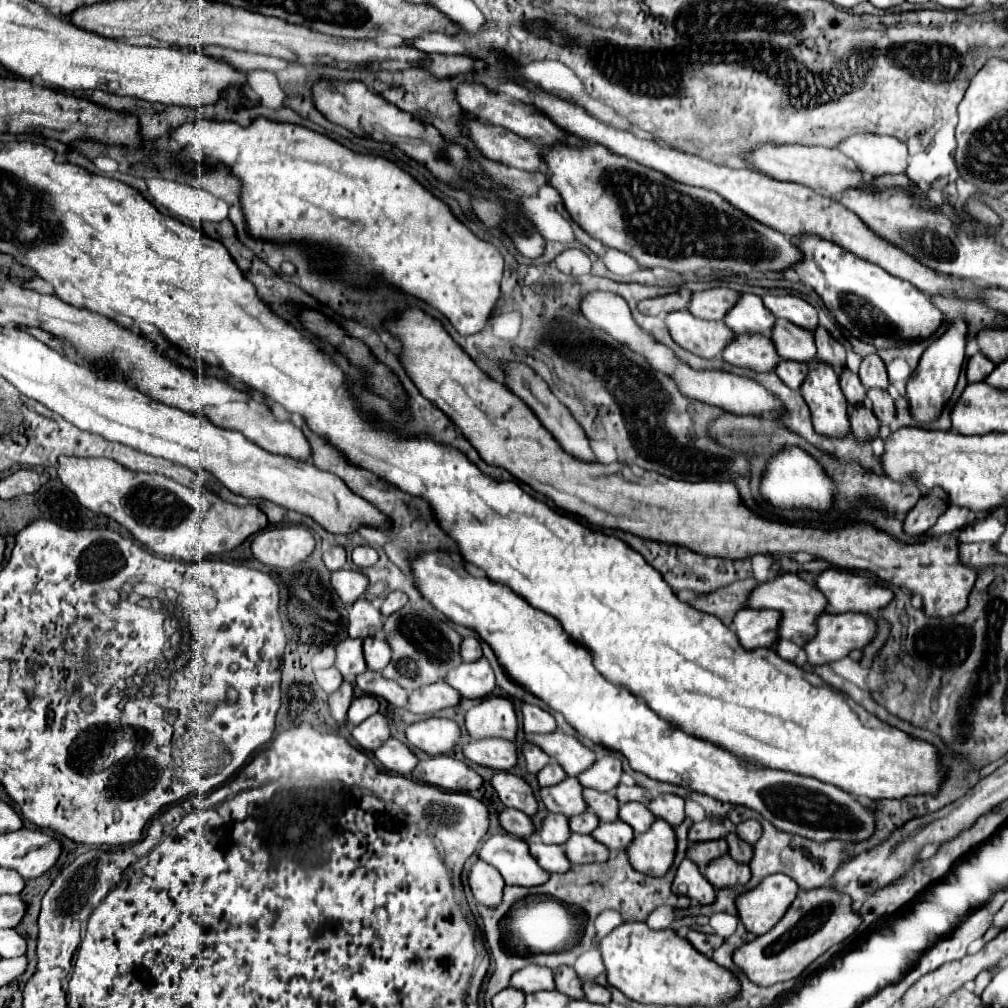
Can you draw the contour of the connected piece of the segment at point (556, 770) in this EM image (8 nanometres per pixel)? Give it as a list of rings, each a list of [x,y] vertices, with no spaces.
[[[550,762],[546,768],[542,768],[542,772],[536,774],[538,776],[538,782],[542,786],[552,786],[552,784],[558,784],[566,778],[566,772],[562,770],[562,766],[558,762]]]

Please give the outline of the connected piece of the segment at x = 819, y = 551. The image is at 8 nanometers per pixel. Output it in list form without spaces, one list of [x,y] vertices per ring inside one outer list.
[[[412,308],[384,328],[402,342],[400,362],[420,394],[462,430],[486,464],[508,470],[514,478],[550,498],[558,508],[578,514],[594,526],[618,528],[642,538],[684,544],[696,552],[726,558],[748,558],[754,554],[792,556],[796,552],[808,552],[832,566],[868,570],[882,582],[906,588],[912,596],[920,594],[922,610],[936,618],[956,616],[968,604],[978,574],[974,568],[960,564],[956,532],[942,538],[930,536],[924,544],[908,546],[862,524],[838,532],[784,526],[764,520],[746,508],[732,482],[688,482],[658,472],[644,472],[642,478],[636,478],[632,470],[620,462],[610,466],[600,462],[584,464],[562,450],[516,394],[486,376],[448,336],[438,320]]]

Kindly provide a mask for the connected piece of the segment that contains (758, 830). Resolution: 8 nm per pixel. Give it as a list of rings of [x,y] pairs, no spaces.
[[[754,818],[744,820],[742,824],[736,826],[736,834],[748,844],[756,844],[760,840],[760,836],[762,836],[762,824],[758,820],[754,820]]]

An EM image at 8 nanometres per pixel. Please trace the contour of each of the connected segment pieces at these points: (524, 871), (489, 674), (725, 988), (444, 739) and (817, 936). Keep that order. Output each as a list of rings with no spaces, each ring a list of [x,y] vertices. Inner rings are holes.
[[[496,834],[488,838],[482,844],[478,856],[494,866],[506,884],[538,886],[544,884],[550,876],[534,862],[528,852],[528,844],[512,834]]]
[[[486,656],[474,662],[462,662],[446,674],[446,682],[464,698],[484,698],[494,692],[496,678]]]
[[[622,922],[598,940],[598,950],[602,952],[608,984],[642,1004],[716,1006],[734,998],[734,992],[740,990],[740,982],[730,970],[700,954],[674,930],[650,930],[644,922]]]
[[[426,718],[406,726],[406,740],[430,756],[444,754],[460,742],[460,728],[448,718]]]
[[[810,890],[800,892],[792,906],[786,910],[782,920],[762,936],[734,950],[734,964],[742,968],[750,982],[756,986],[774,986],[798,978],[808,964],[824,954],[834,944],[852,936],[860,926],[860,916],[852,910],[850,898],[832,890]]]

